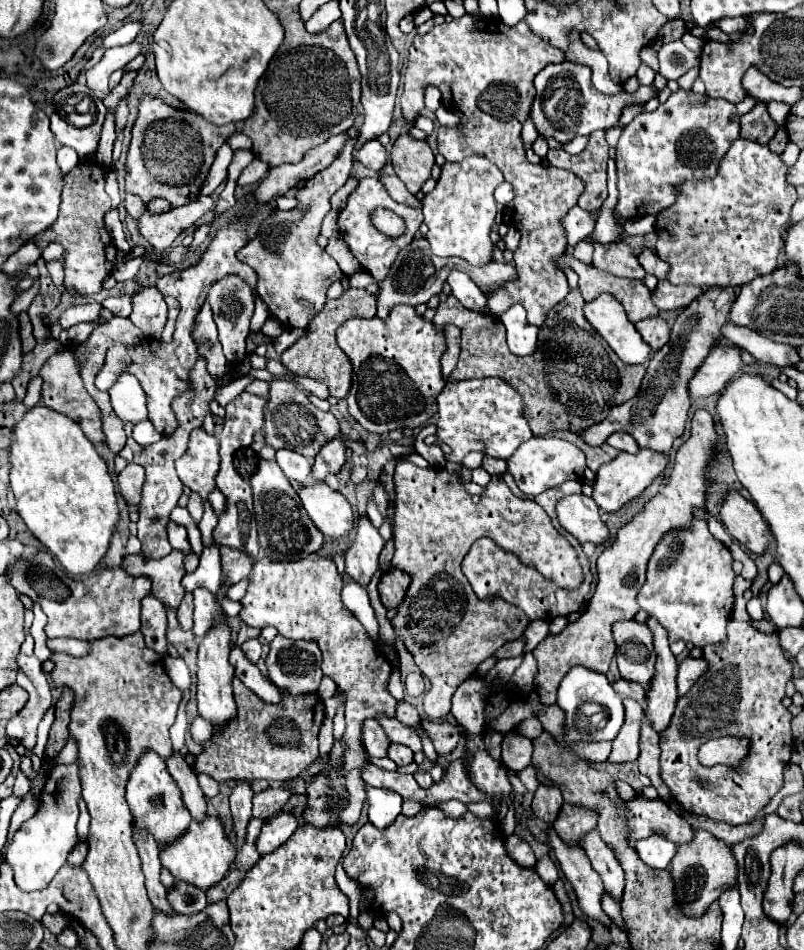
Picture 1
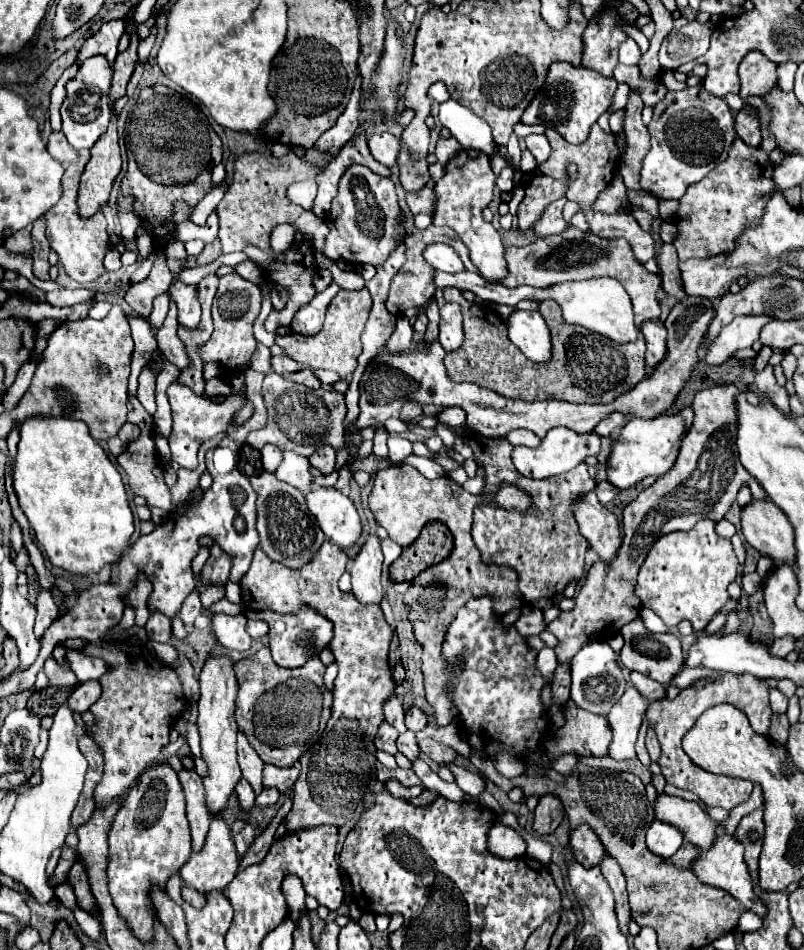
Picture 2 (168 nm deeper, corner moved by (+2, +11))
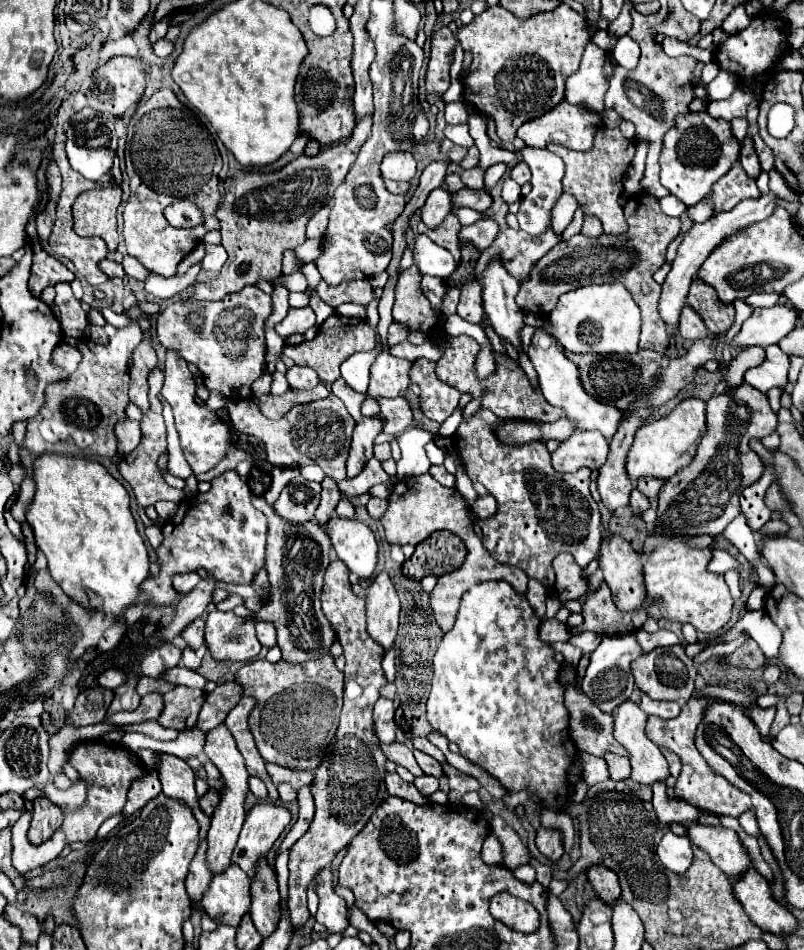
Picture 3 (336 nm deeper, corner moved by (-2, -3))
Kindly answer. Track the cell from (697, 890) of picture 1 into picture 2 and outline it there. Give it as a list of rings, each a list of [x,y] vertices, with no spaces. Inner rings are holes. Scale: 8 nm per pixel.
[[[718,834],[714,846],[708,850],[708,852],[702,852],[698,856],[698,860],[694,862],[694,874],[704,882],[704,884],[710,884],[710,886],[716,886],[716,888],[722,888],[726,890],[730,896],[734,896],[736,900],[740,900],[746,910],[752,910],[756,912],[758,916],[764,916],[768,910],[764,906],[764,902],[760,902],[760,898],[756,898],[754,894],[754,886],[752,886],[752,876],[750,876],[750,870],[748,870],[748,864],[744,862],[744,846],[740,846],[740,842],[728,834]]]

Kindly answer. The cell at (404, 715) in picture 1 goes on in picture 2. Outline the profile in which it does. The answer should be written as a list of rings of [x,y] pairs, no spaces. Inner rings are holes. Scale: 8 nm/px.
[[[410,708],[410,710],[406,712],[406,726],[408,726],[408,730],[420,732],[420,730],[424,730],[426,722],[428,722],[428,718],[426,718],[426,714],[424,714],[422,710]]]

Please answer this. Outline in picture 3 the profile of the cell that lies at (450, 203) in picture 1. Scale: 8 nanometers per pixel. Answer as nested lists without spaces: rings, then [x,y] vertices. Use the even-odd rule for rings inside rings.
[[[492,256],[480,278],[484,312],[494,332],[518,348],[518,332],[524,326],[522,310],[514,302],[518,294],[518,280],[504,268],[500,256]]]

